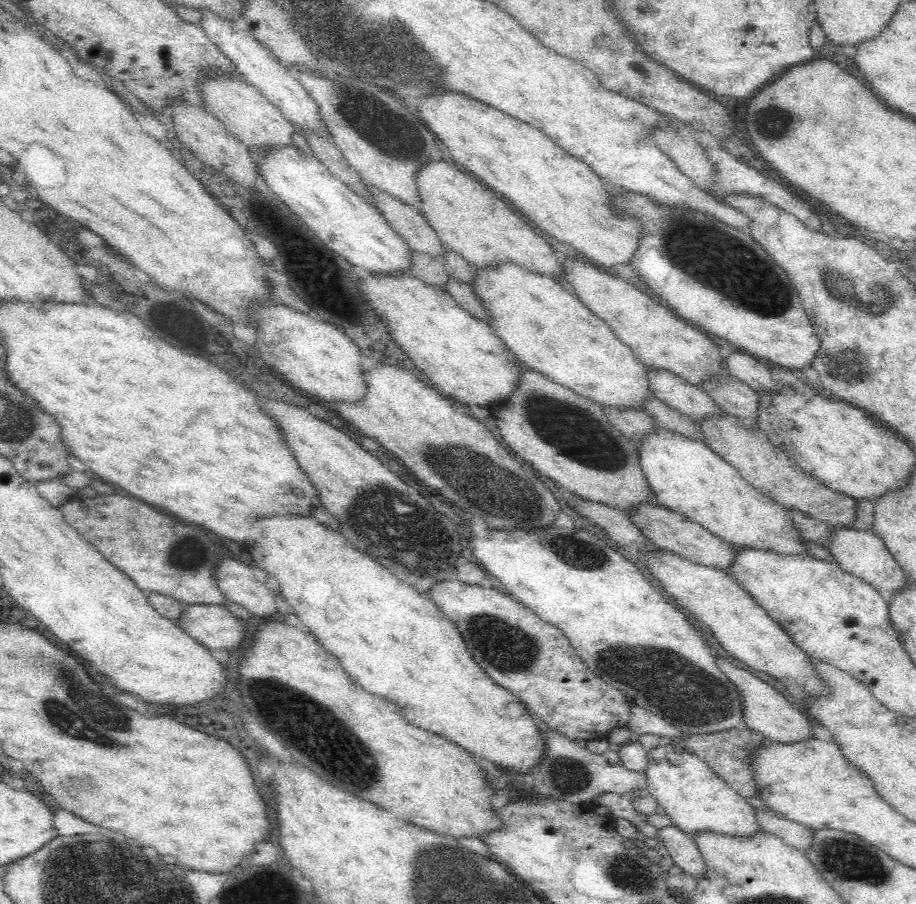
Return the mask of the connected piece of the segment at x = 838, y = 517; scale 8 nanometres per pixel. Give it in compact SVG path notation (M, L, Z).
M706 419L698 422L704 431L705 442L726 462L735 466L742 478L756 490L773 498L788 511L804 515L834 527L837 531L854 529L858 518L859 501L846 494L827 488L817 478L807 474L787 453L774 446L763 432L746 431L736 419Z

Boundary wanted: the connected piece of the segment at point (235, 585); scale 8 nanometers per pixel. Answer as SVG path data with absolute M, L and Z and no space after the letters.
M228 558L219 566L219 583L228 598L262 618L272 618L278 612L278 600L283 599L278 586L258 581L254 567L236 559Z

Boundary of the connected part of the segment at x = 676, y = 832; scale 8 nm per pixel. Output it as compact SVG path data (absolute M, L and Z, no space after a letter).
M672 824L662 827L658 835L664 840L672 862L678 864L684 874L700 881L708 880L708 863L694 836Z

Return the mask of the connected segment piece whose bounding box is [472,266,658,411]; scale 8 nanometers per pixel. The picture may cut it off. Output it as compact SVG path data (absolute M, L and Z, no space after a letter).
M504 266L495 273L482 271L481 281L472 287L496 316L491 327L528 369L603 407L644 411L651 400L658 399L651 387L650 368L640 362L631 347L618 339L608 323L594 314L571 289L520 266Z

